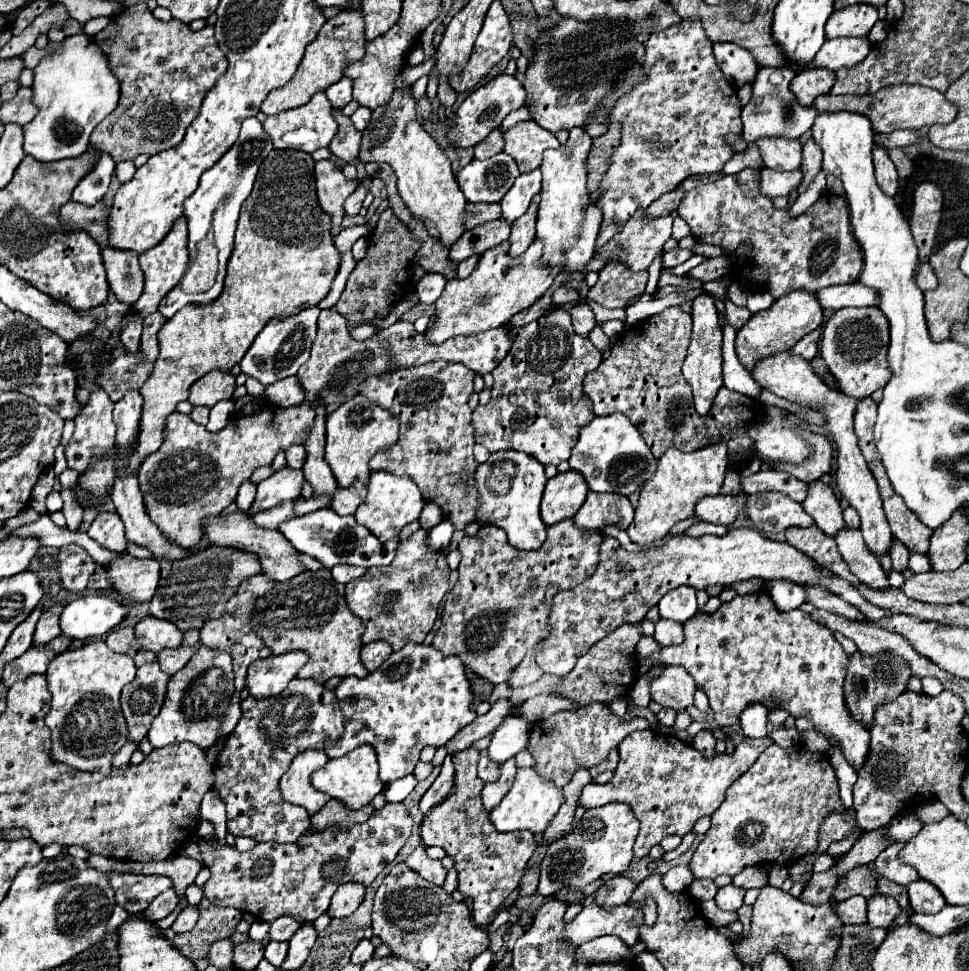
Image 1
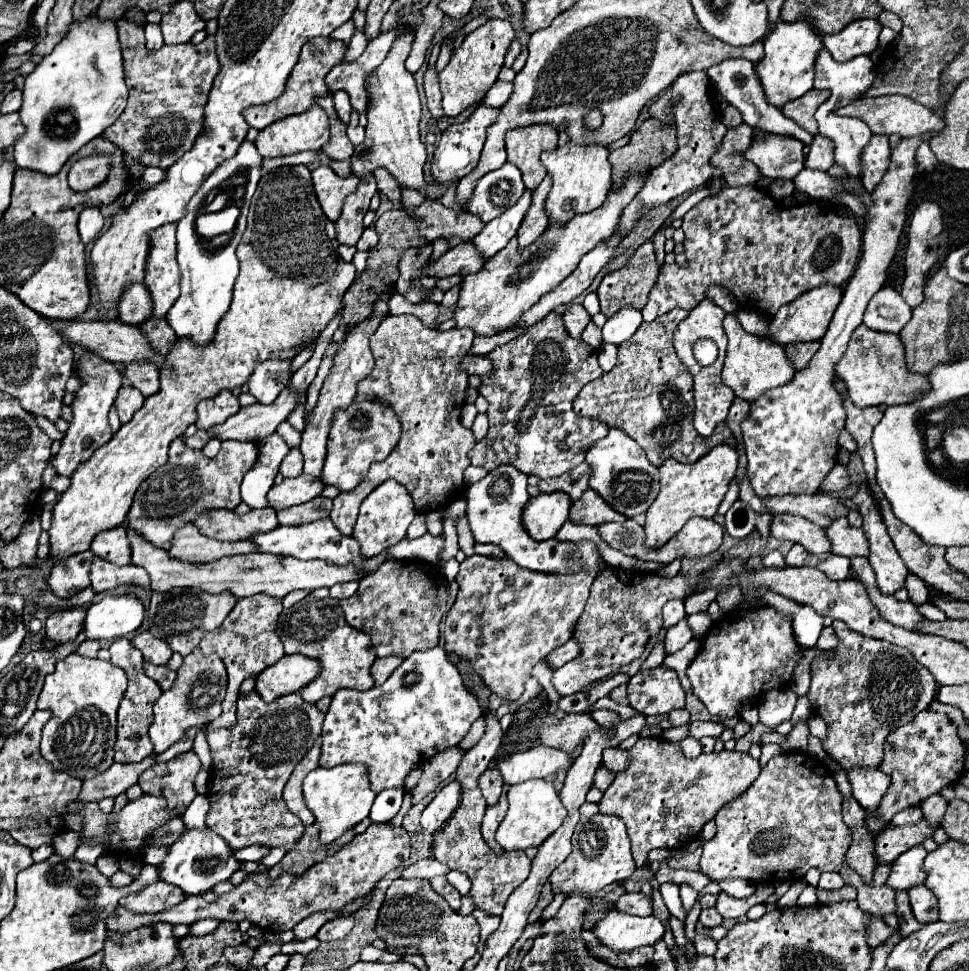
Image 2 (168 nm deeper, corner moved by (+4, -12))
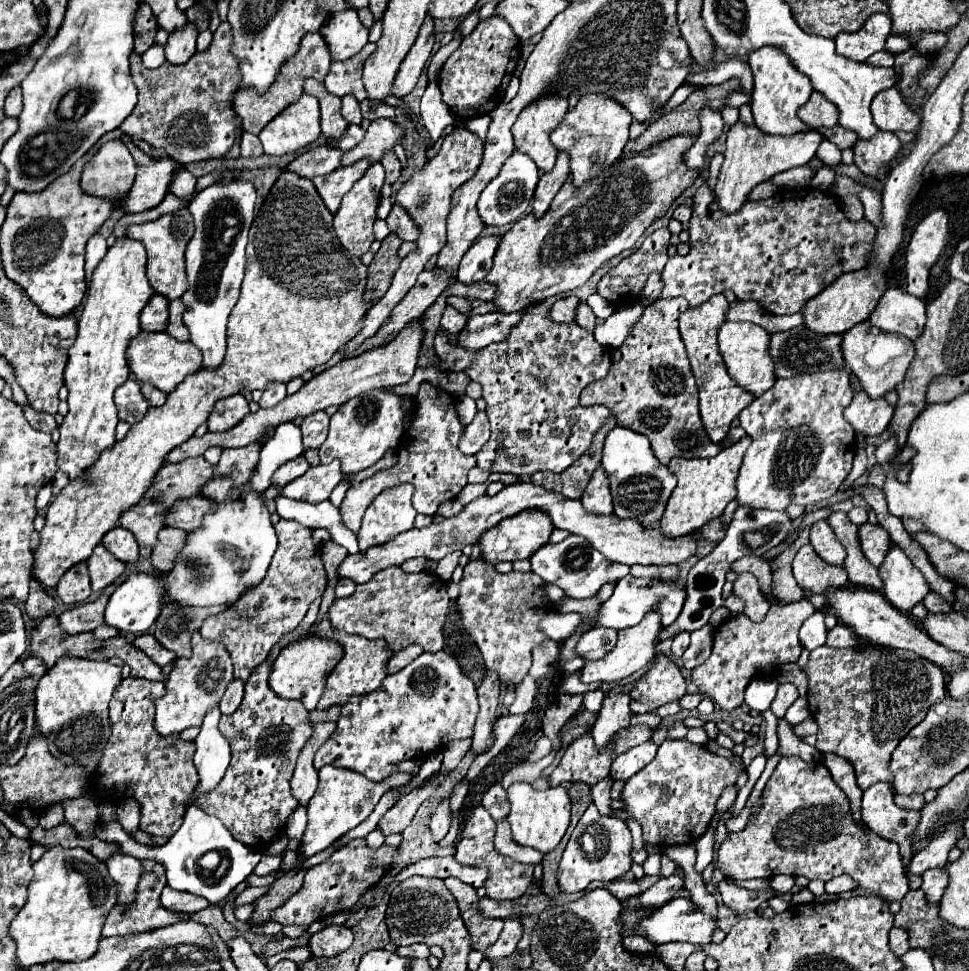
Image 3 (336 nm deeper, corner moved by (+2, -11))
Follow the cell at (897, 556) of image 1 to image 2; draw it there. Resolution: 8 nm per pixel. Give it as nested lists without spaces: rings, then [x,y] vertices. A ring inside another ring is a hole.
[[[907,574],[905,580],[905,590],[909,592],[909,600],[913,604],[923,604],[929,600],[929,588],[923,580],[919,580],[915,574]]]

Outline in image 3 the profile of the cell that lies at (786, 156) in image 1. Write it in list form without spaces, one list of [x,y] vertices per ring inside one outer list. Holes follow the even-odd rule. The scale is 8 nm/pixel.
[[[737,121],[727,133],[727,153],[725,153],[719,181],[715,185],[715,199],[719,203],[719,209],[725,211],[727,215],[737,213],[755,185],[769,181],[773,175],[783,173],[787,169],[807,165],[815,157],[821,139],[823,135],[819,131],[807,131],[789,137],[767,135],[755,125],[745,125]]]

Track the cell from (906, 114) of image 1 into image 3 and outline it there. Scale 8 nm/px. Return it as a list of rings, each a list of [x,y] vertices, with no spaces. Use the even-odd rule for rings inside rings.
[[[889,87],[885,91],[879,91],[875,101],[871,103],[871,115],[873,123],[881,131],[919,131],[921,117],[917,111],[913,111],[901,97],[897,87]]]

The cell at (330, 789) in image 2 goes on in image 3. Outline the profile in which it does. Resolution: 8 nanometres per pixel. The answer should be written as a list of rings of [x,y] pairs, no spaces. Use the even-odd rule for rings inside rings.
[[[325,765],[319,771],[319,787],[307,805],[309,823],[307,823],[303,839],[301,839],[301,855],[311,857],[311,855],[331,847],[341,835],[345,835],[349,829],[357,827],[361,821],[365,821],[371,815],[371,811],[375,809],[375,805],[383,797],[383,793],[387,793],[393,787],[407,785],[413,777],[415,777],[413,773],[393,771],[393,775],[389,775],[389,779],[383,779],[381,783],[373,783],[373,781],[365,779],[361,773]]]

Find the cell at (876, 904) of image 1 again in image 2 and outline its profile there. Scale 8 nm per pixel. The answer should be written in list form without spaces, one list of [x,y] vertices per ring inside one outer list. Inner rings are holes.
[[[783,752],[775,758],[771,758],[763,768],[755,784],[751,784],[749,792],[737,796],[735,802],[725,804],[717,816],[717,834],[711,840],[703,842],[703,856],[701,856],[701,872],[709,876],[713,882],[731,880],[731,878],[743,878],[751,882],[793,882],[805,876],[809,868],[819,868],[821,872],[833,870],[839,872],[845,880],[845,884],[851,884],[857,888],[857,904],[863,908],[863,912],[871,916],[887,916],[895,914],[895,890],[889,888],[887,876],[891,866],[889,864],[877,864],[873,882],[867,886],[863,884],[861,876],[853,872],[849,866],[843,864],[843,856],[851,844],[851,832],[843,824],[841,816],[841,792],[835,784],[835,778],[831,770],[817,758],[805,752]]]

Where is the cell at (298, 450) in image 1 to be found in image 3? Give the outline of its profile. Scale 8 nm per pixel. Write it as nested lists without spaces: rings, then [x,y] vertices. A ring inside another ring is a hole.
[[[297,457],[297,459],[293,459],[293,461],[281,465],[279,471],[273,473],[273,483],[271,483],[271,485],[281,491],[287,483],[291,483],[291,481],[297,479],[297,477],[301,477],[307,469],[309,469],[309,463],[305,461],[305,457]]]

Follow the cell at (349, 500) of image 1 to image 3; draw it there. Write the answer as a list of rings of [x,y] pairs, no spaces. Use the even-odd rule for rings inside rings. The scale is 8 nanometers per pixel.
[[[423,383],[419,393],[415,395],[415,419],[411,429],[405,433],[405,437],[399,443],[399,459],[397,465],[379,471],[373,477],[353,485],[343,503],[341,503],[341,517],[343,523],[353,531],[358,533],[361,526],[361,519],[365,509],[369,507],[371,499],[377,497],[383,489],[397,487],[401,483],[411,483],[415,487],[415,511],[433,517],[437,513],[437,507],[443,501],[455,499],[459,491],[467,485],[467,473],[471,467],[477,465],[475,457],[463,455],[457,447],[457,441],[463,433],[463,425],[457,417],[457,397],[433,387],[431,383]]]

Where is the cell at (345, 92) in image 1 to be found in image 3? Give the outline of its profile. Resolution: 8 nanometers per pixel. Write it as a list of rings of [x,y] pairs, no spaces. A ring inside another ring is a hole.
[[[345,95],[343,97],[343,117],[349,121],[349,123],[355,123],[355,125],[361,125],[361,111],[359,111],[359,101],[353,99],[353,95]]]

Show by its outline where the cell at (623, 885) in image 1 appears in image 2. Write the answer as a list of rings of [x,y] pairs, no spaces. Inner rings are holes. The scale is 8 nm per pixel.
[[[627,892],[627,894],[619,896],[619,900],[615,902],[615,910],[635,914],[635,916],[649,916],[653,912],[653,906],[651,906],[651,900],[645,894]]]

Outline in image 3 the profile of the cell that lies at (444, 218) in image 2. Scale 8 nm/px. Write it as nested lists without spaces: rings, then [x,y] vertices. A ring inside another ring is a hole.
[[[393,205],[391,213],[387,217],[387,225],[389,225],[391,233],[395,233],[403,241],[415,241],[419,237],[419,227],[413,223],[409,213],[399,205]]]

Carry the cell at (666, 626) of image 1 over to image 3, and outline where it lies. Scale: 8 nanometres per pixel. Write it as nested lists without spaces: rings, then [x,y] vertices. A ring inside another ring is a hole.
[[[679,633],[679,635],[673,637],[673,647],[671,647],[671,651],[673,651],[675,657],[681,657],[687,647],[689,647],[689,633]]]

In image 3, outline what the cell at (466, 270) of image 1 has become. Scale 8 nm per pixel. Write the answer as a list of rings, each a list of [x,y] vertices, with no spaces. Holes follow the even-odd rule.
[[[447,305],[441,319],[441,331],[445,331],[445,335],[459,335],[465,325],[467,325],[467,317],[461,315],[457,309],[453,309],[451,305]]]

